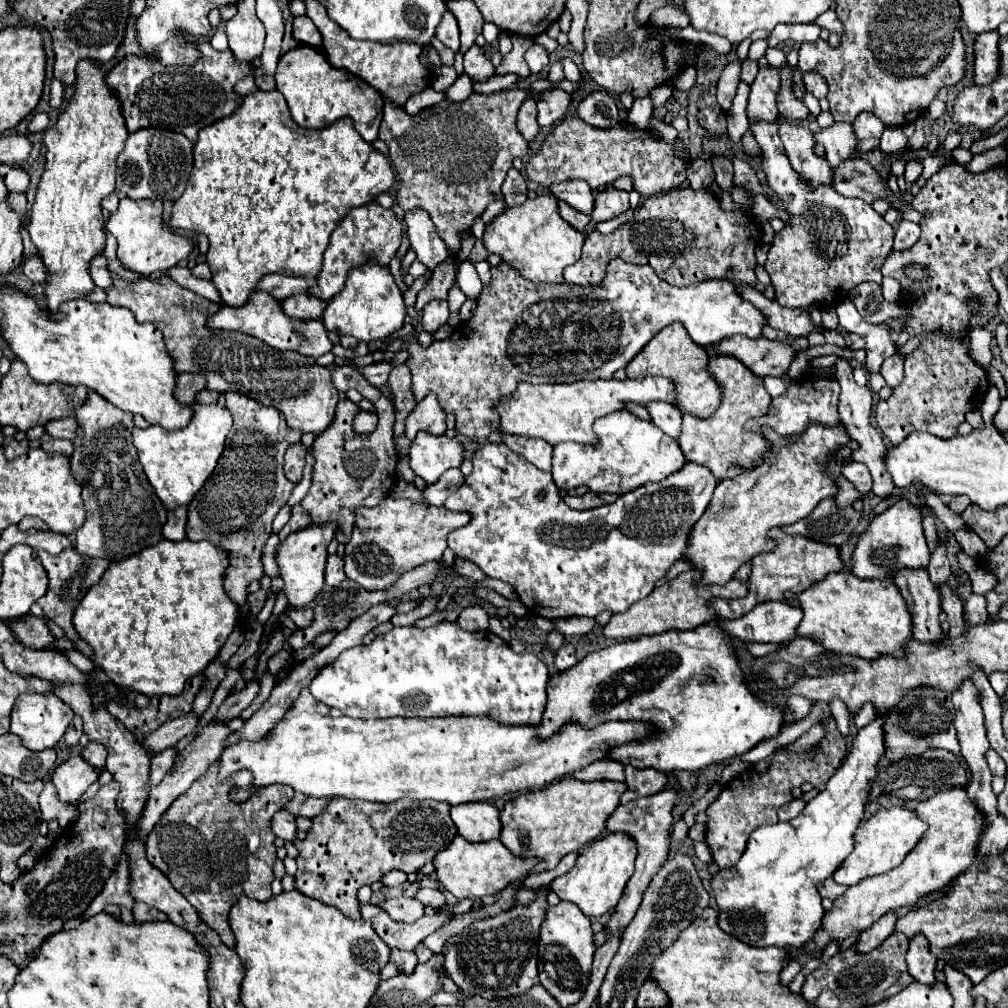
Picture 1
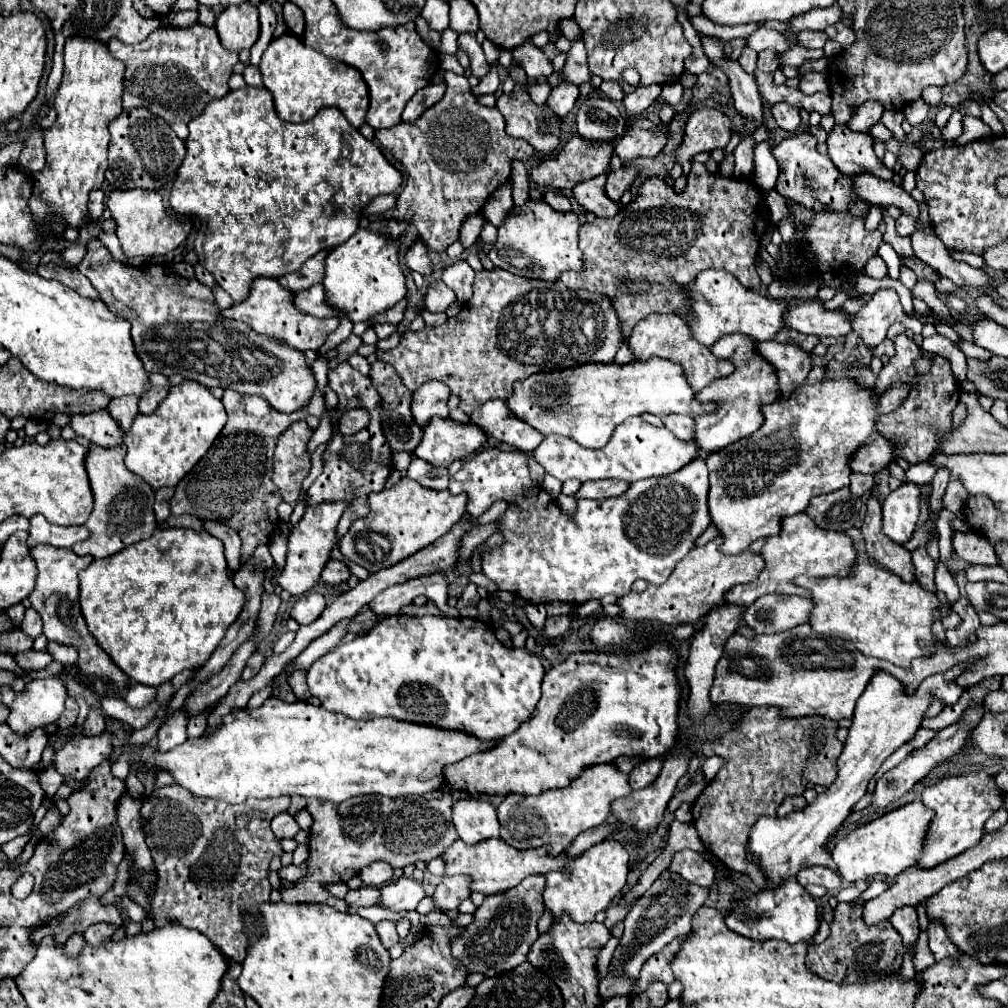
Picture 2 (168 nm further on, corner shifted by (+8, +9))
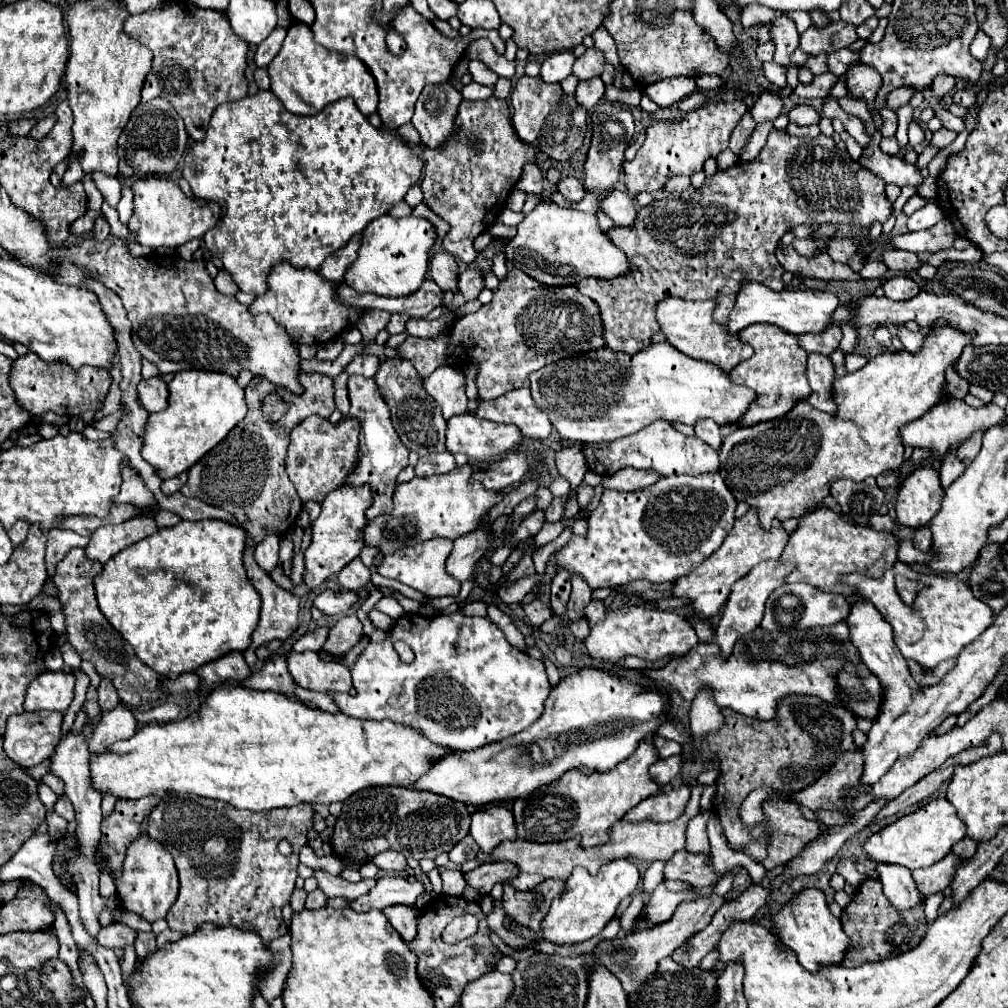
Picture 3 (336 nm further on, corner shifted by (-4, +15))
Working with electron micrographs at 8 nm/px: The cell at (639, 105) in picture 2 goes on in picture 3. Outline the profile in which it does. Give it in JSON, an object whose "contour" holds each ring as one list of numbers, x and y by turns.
{"contour":[[675,77,675,79,663,79,655,85,647,85,645,93,651,101,655,101,659,107,671,107,689,97,697,89,693,77]]}

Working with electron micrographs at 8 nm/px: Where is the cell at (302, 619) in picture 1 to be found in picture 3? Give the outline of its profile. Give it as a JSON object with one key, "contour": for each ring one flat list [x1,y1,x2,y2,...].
{"contour":[[325,589,323,593,317,595,315,607,321,609,325,615,343,617,357,605,357,601,359,601,359,595,355,591,331,591,331,589]]}

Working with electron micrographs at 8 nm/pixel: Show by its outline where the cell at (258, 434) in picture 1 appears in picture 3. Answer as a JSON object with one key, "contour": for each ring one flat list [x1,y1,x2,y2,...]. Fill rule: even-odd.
{"contour":[[301,371,299,383,305,389,303,397,291,397,287,389,275,389,275,385,269,385,269,381,253,377,245,387,245,399,249,407,245,419,215,449,211,449,189,469,189,479,181,487,181,493,185,497,197,497,213,507,231,513,255,543,261,543,269,533,287,533,303,509,303,501,299,499,293,483,285,473,285,455,291,429,309,415,329,417,335,409,331,377],[257,385,263,385,261,391,271,389,273,393,279,393,289,403,289,411,277,423,263,417,261,399,269,393,257,393]]}

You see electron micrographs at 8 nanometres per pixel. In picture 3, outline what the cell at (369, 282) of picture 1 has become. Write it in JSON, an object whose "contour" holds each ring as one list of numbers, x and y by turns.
{"contour":[[383,215,363,231,363,243,357,261,345,273,345,283,361,293,375,293,381,297,405,297,415,293,425,281,429,267,429,249,437,239,435,227,423,217,391,217]]}

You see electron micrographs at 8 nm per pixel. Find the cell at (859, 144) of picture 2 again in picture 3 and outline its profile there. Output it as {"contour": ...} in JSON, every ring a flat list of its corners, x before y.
{"contour":[[875,131,871,145,863,151,859,163,867,169,871,169,875,175,879,175,885,183,893,183,899,187,911,185,911,187,919,187,923,183,923,177,917,169,917,165,911,165,895,155,885,155,879,149,879,141,881,141,881,133]]}

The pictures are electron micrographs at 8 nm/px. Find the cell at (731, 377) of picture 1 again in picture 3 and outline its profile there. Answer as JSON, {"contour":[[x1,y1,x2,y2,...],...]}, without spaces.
{"contour":[[757,323,737,333,737,337,745,343,749,343,755,349,755,355,747,361,741,361,731,373,729,379,739,385,747,385,757,391,759,399,751,403,749,411,743,415,741,425,755,425,761,421,771,421,775,417,787,415,799,401,807,399,811,395,811,387,805,375,807,365,807,351,799,347,799,341,795,335,785,333,783,329,775,325]]}

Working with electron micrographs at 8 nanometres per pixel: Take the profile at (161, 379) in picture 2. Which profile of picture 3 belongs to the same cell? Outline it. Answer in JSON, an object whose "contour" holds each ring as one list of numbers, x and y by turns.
{"contour":[[151,377,151,379,143,379,137,385,137,399,141,403,143,409,147,409,149,413,155,411,163,411,167,407,167,383,161,381,159,377]]}

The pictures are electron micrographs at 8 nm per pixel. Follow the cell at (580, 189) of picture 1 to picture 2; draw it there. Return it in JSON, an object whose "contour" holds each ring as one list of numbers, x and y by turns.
{"contour":[[607,173,595,179,589,179,585,183,577,183,573,189,575,201,579,201,579,205,585,211,593,211,597,217,613,217,619,211,619,205,609,201,603,191,605,179,607,179]]}

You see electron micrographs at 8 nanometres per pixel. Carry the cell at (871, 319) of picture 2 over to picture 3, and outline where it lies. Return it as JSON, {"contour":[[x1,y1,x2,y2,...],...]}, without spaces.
{"contour":[[893,275,893,277,889,277,883,283,883,289,885,289,885,295,891,301,905,301,905,299,915,297,921,291,919,285,907,275]]}

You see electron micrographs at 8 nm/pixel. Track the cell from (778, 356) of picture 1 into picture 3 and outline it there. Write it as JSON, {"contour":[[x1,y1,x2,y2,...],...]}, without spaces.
{"contour":[[811,353,807,361,807,379,811,383,813,395,807,399,807,403,813,409,821,409,823,413,835,415,835,401,833,401,833,383,835,383,835,371,829,357]]}

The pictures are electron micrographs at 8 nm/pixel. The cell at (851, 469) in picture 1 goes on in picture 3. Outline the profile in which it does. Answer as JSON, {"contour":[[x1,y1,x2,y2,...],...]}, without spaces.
{"contour":[[941,399,923,419,911,421,907,427,901,429,903,445,911,447,929,447,935,451,935,459,943,459,943,455,949,451,949,445,961,445,971,437,975,431,985,431,997,423,1005,421,1005,411,993,403,983,405,981,409,973,409,965,405,965,401,953,401,953,399]]}

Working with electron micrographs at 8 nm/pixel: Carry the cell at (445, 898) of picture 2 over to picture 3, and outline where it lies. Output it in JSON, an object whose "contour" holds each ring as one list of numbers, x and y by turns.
{"contour":[[493,861,493,863,483,863,481,867,465,873,465,879,473,889,477,889,481,895,485,895,493,889,495,883,509,881,515,877,515,873,517,873,517,869,509,861]]}

